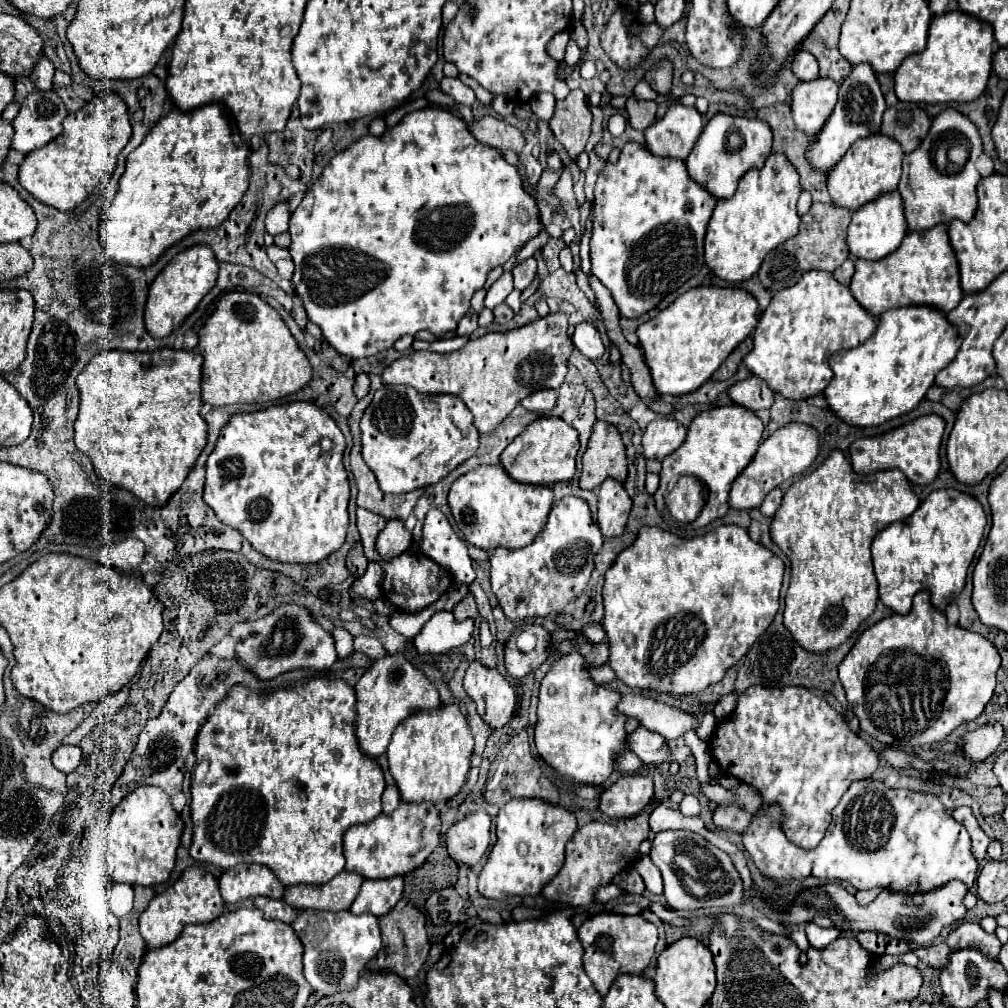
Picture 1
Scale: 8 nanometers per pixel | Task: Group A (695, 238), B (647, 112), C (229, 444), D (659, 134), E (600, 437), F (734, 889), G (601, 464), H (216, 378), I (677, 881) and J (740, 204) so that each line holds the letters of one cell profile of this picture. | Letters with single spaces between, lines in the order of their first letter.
A
B
C
D
E G
F I
H
J

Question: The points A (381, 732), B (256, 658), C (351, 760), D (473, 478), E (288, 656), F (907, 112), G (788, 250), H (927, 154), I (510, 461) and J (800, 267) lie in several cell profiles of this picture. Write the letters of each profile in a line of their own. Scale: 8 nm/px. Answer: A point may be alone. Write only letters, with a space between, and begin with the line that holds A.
A
B E
C
D
F
G J
H
I

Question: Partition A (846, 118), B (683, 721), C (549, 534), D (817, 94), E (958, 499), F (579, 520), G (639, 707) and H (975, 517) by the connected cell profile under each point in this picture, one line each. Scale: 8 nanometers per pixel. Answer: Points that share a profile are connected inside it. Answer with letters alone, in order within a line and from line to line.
A
B G
C F
D
E H

